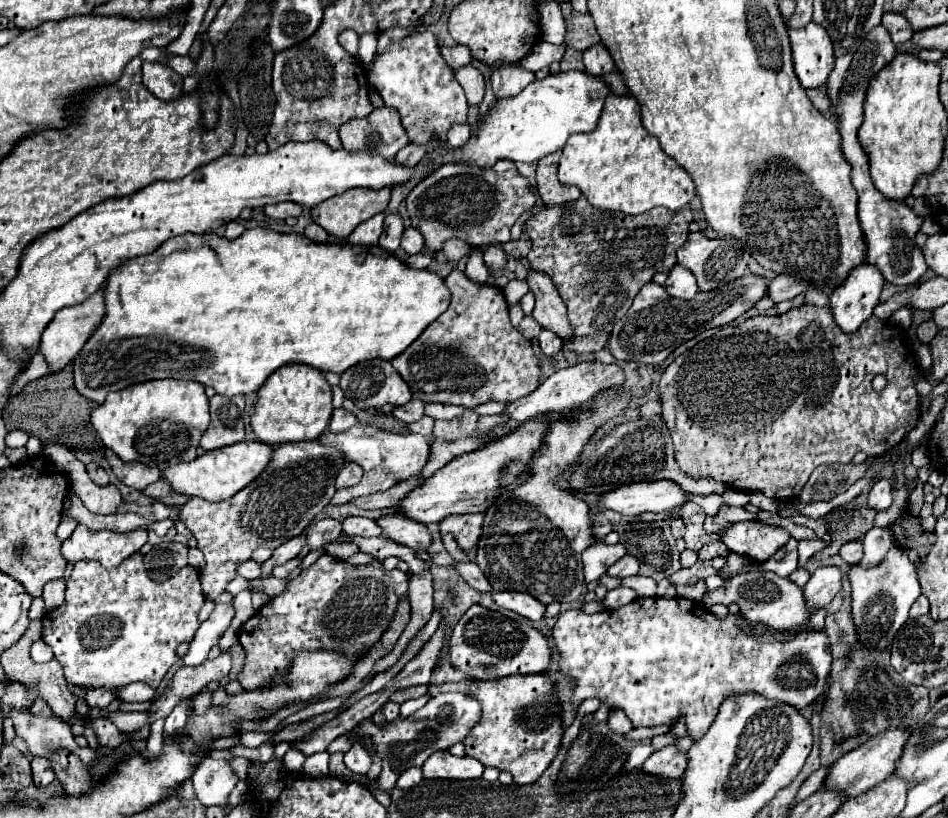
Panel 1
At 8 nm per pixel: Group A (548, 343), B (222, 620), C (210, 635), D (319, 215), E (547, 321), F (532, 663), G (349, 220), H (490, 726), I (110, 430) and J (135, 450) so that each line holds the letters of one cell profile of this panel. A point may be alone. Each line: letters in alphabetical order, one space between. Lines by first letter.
A
B C
D G
E
F
H
I J

